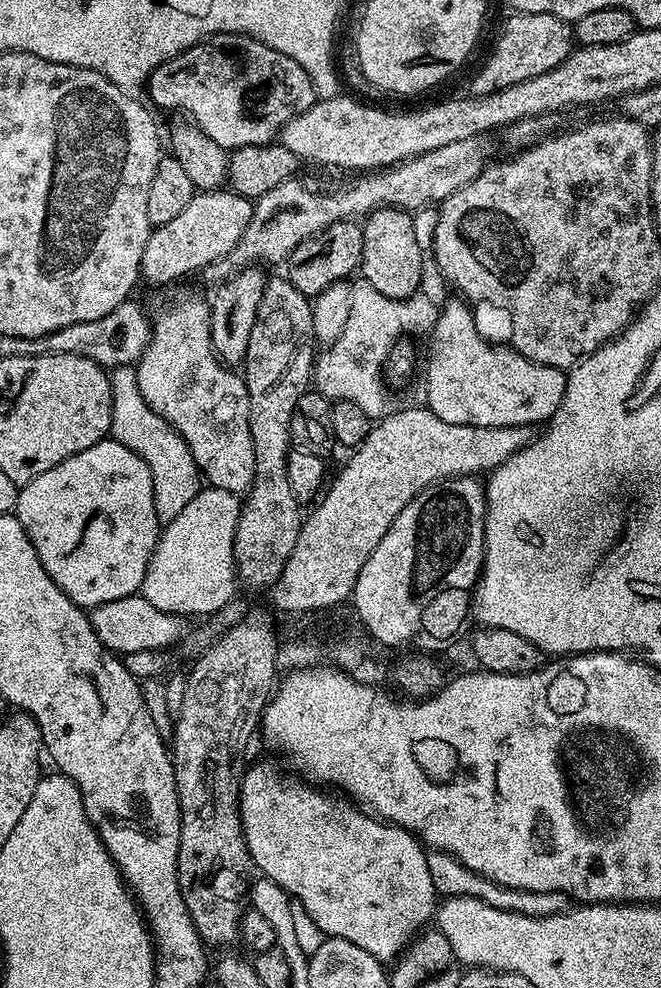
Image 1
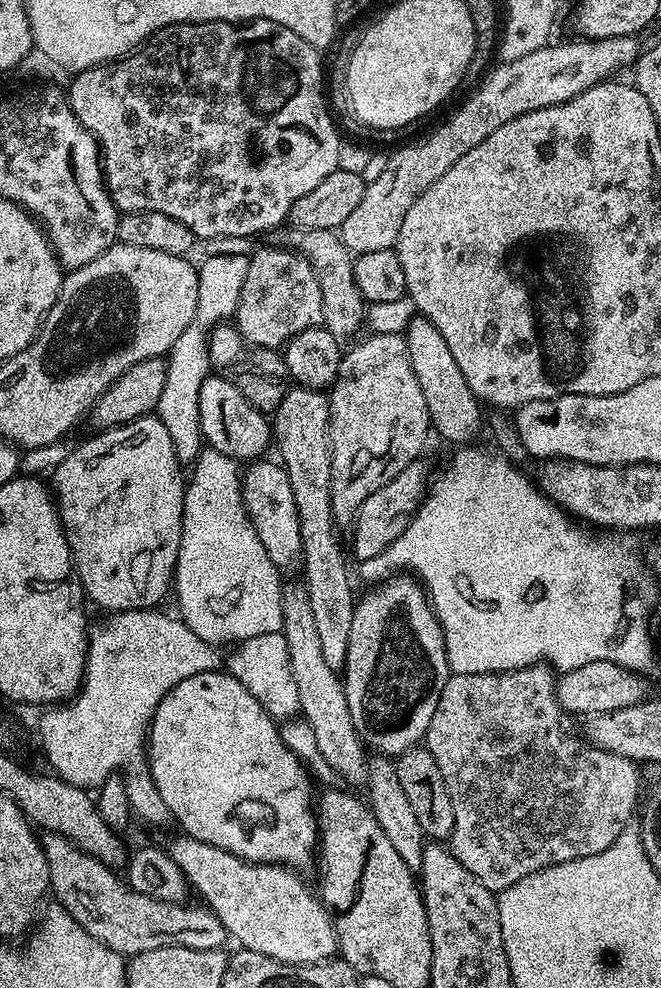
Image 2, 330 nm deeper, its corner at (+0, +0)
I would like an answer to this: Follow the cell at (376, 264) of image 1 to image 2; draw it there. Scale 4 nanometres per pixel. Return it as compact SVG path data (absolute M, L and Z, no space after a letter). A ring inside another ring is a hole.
M419 314L413 315L413 320L409 322L408 329L403 329L402 335L406 346L408 347L408 353L410 354L410 366L414 366L414 378L418 378L418 387L422 390L422 398L426 398L426 410L428 411L428 423L444 440L449 440L452 444L464 444L460 446L468 446L472 439L480 432L480 424L482 428L482 416L480 420L480 408L482 409L481 401L477 400L476 396L470 390L470 382L466 382L466 378L462 375L462 369L458 367L458 362L454 362L454 354L450 354L450 346L446 346L446 338L442 338L442 334L438 334L438 330L430 323L425 316Z

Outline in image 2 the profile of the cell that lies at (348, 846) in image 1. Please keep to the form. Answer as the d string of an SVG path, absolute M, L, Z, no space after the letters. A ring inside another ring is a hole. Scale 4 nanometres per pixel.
M213 670L210 672L196 672L194 678L186 678L178 682L164 695L162 702L156 707L156 713L152 716L152 723L148 730L146 741L148 753L148 769L154 778L154 786L158 786L158 794L162 802L166 802L168 815L173 821L181 824L187 835L198 838L210 846L218 846L230 854L234 854L243 860L249 860L252 864L283 864L293 870L304 870L308 863L313 863L318 852L318 829L316 826L316 813L313 808L314 792L312 796L312 780L309 769L299 760L293 752L284 744L280 737L280 729L274 717L267 712L254 696L227 671Z

